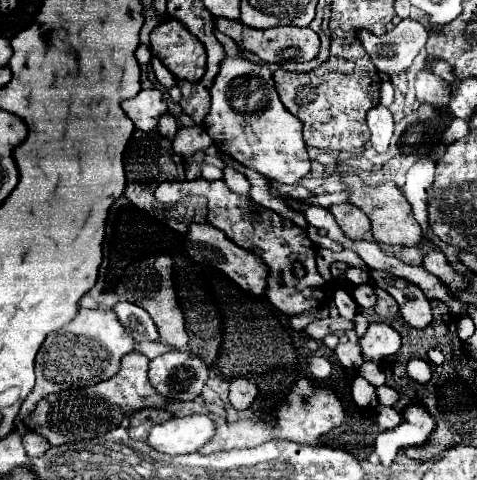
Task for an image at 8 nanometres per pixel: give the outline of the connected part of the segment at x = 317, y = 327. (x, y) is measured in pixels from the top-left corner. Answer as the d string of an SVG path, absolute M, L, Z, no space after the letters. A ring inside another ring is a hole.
M320 318L320 320L314 320L314 322L310 322L306 328L304 328L304 332L310 336L310 338L314 338L314 340L322 340L328 332L332 332L332 324L334 324L336 320L332 320L332 318Z

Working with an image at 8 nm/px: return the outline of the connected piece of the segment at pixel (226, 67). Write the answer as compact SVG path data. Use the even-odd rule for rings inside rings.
M226 56L210 86L210 98L212 106L204 118L204 126L220 152L258 170L268 180L284 184L298 182L310 170L310 158L302 140L302 122L280 102L270 68L246 58Z

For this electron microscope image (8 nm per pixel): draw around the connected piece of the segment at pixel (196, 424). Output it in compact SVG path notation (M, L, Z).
M206 414L174 416L166 422L152 426L146 444L170 456L198 452L214 434L214 422Z

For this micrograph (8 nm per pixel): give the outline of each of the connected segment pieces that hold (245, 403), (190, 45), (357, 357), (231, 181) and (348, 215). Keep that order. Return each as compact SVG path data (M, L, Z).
M236 378L230 384L230 402L236 410L246 410L258 396L258 386L256 382L248 378Z
M176 18L152 30L150 50L178 80L198 82L206 72L204 44Z
M340 344L336 348L336 354L338 354L338 360L342 362L344 368L360 368L362 362L364 362L364 356L362 356L362 350L358 344Z
M224 168L224 182L236 190L238 194L248 194L248 180L244 180L244 176L232 168Z
M344 202L344 204L330 206L330 212L334 214L342 234L348 240L352 240L352 242L364 240L364 234L370 230L370 222L368 222L368 216L360 208Z

